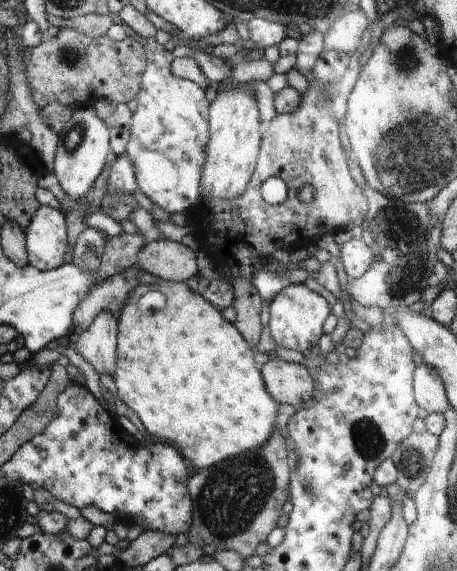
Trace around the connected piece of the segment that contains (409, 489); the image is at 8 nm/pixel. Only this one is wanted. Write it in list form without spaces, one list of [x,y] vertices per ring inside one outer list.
[[[428,431],[412,433],[396,447],[395,454],[391,456],[398,466],[395,483],[405,490],[406,495],[414,498],[426,482],[438,448],[439,437]]]

